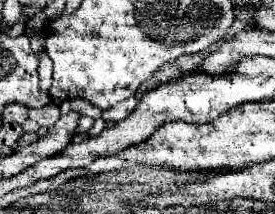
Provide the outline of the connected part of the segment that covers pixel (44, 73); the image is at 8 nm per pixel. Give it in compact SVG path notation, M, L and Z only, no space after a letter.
M45 50L39 51L38 58L38 74L40 79L39 87L42 92L48 93L49 88L52 84L53 62L49 58Z

